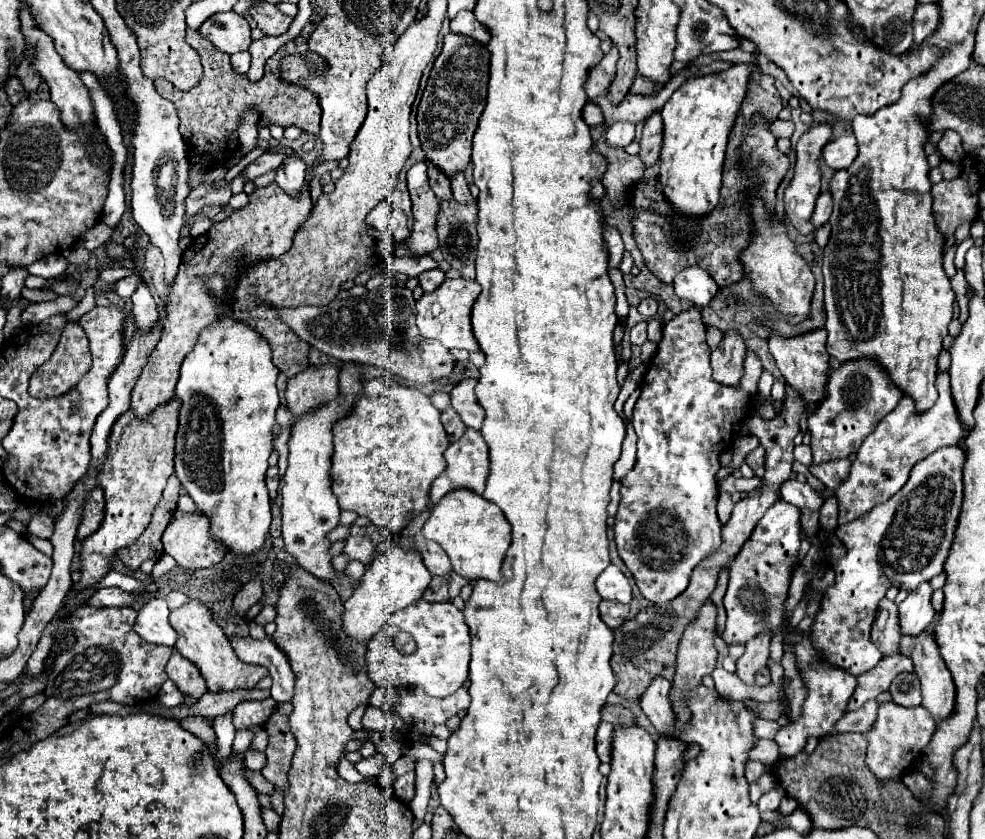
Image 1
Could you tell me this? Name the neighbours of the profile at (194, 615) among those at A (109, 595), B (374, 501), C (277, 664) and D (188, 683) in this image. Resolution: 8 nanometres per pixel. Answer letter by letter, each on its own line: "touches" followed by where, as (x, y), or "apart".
A: apart
B: apart
C: touches (243, 661)
D: touches (194, 665)

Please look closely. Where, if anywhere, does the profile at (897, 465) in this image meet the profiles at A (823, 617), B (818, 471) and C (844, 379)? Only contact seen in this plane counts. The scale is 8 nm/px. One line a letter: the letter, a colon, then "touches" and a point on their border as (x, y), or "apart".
A: touches (902, 486)
B: touches (846, 477)
C: touches (878, 424)

